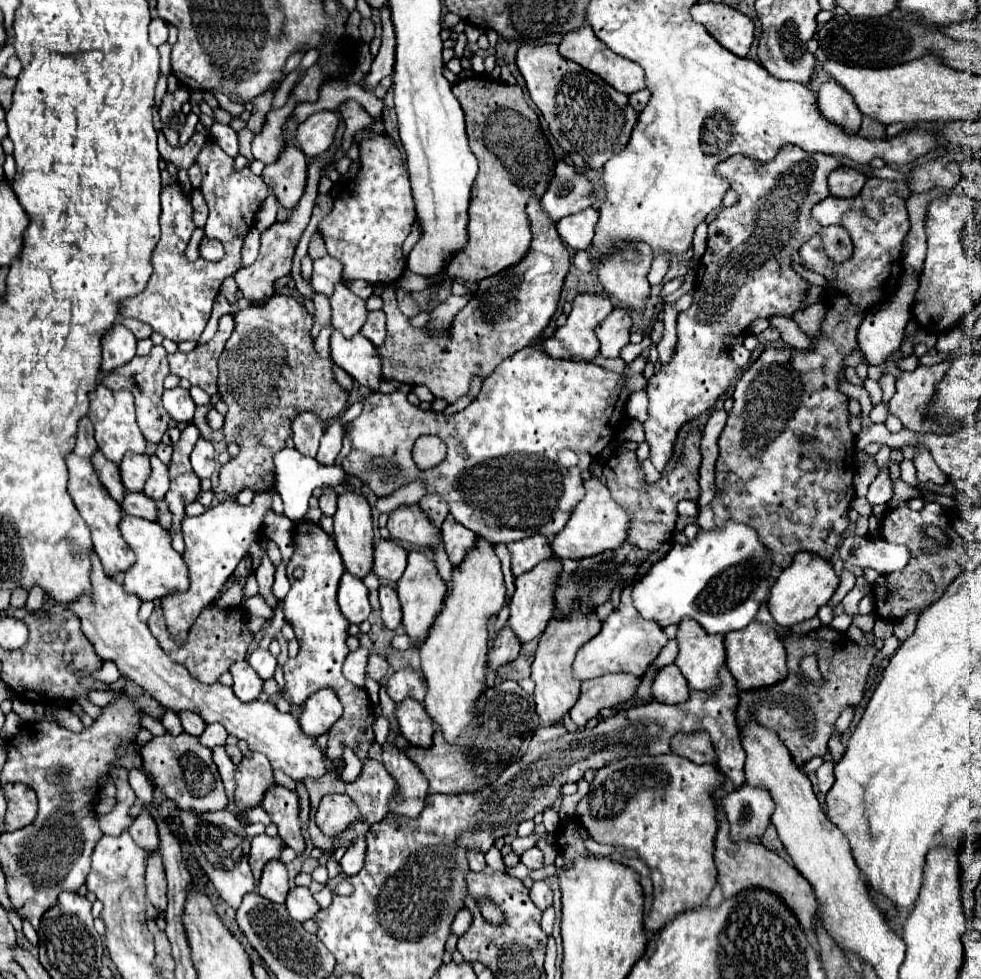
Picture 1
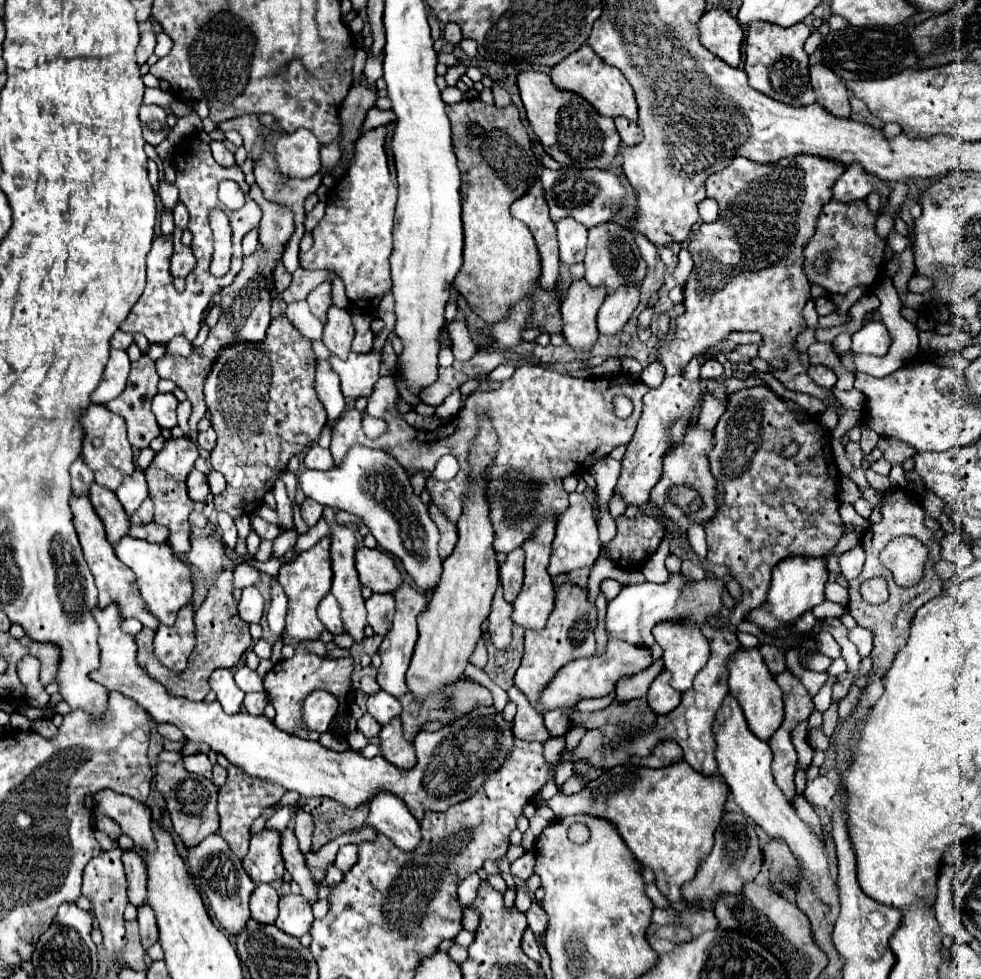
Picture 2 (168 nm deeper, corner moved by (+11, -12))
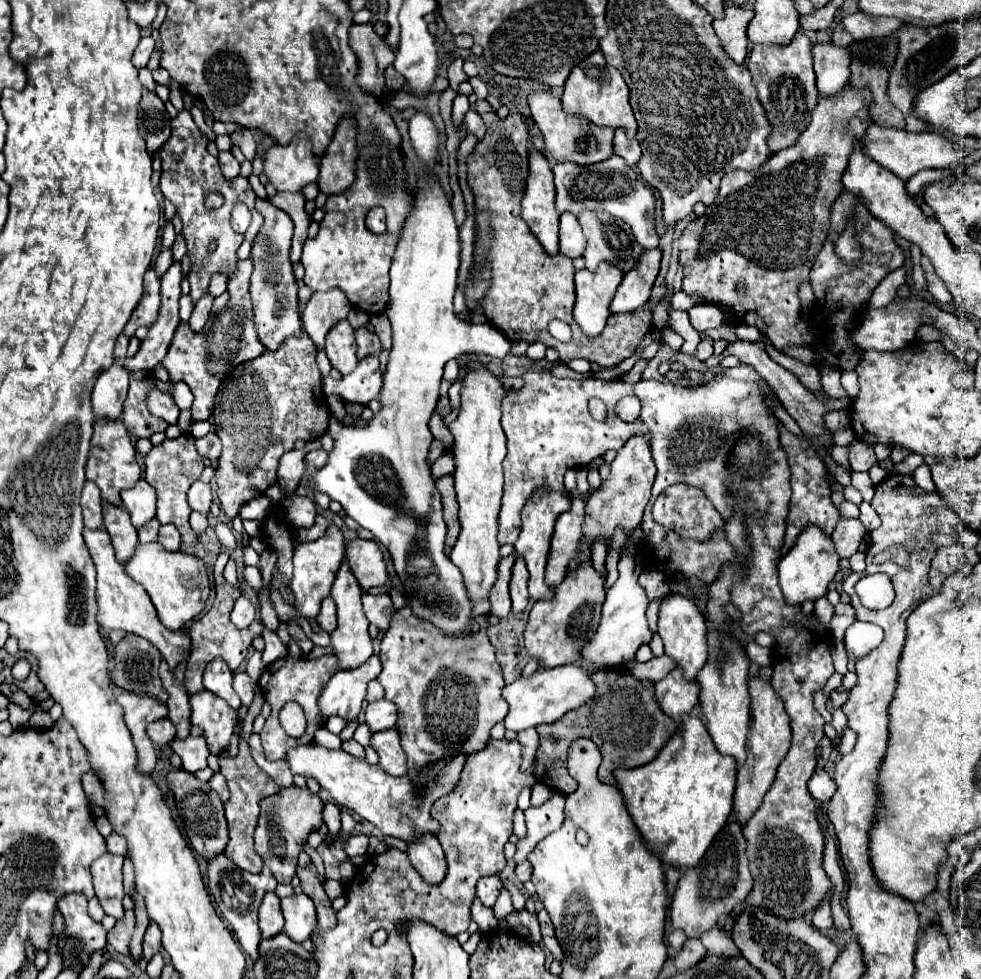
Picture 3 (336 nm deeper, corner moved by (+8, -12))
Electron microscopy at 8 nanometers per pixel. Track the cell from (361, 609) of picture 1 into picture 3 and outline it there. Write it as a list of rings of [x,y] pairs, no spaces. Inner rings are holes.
[[[328,596],[322,600],[322,608],[316,616],[316,624],[324,630],[324,632],[332,632],[336,626],[336,604],[334,600]]]

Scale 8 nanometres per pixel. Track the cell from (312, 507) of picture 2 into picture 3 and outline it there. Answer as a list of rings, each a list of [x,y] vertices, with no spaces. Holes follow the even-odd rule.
[[[292,494],[284,502],[284,512],[294,528],[310,528],[314,524],[314,516],[318,514],[318,506],[308,496]]]

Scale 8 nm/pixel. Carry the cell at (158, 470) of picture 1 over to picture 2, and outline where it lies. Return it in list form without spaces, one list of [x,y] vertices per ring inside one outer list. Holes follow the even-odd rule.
[[[145,498],[141,508],[131,514],[131,522],[151,522],[153,520],[153,500],[151,498]]]

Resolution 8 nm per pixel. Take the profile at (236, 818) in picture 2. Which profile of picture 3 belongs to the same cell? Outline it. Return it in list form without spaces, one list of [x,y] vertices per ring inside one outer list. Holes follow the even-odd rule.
[[[247,714],[242,722],[242,737],[238,744],[238,754],[234,758],[220,758],[220,774],[226,778],[228,782],[228,788],[230,788],[230,800],[224,804],[226,808],[226,820],[228,820],[228,830],[230,830],[230,842],[226,846],[226,856],[242,870],[246,872],[254,872],[258,874],[264,866],[262,858],[256,854],[254,846],[252,846],[252,834],[254,834],[254,826],[258,822],[258,812],[260,812],[260,806],[258,802],[270,794],[276,794],[280,788],[276,786],[276,782],[264,774],[252,754],[250,754],[249,738],[253,729],[253,723],[255,718],[250,714]]]

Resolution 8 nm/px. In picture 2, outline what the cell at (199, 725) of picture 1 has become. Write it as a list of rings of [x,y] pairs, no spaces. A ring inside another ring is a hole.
[[[159,724],[157,726],[159,734],[167,740],[185,740],[185,734],[177,728],[177,726],[171,726],[171,724]]]

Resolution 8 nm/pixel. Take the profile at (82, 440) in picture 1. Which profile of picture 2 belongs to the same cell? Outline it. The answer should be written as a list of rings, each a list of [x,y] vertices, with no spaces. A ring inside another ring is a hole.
[[[79,456],[73,464],[71,464],[71,484],[73,484],[73,492],[79,494],[87,494],[93,482],[93,474],[91,468],[87,468],[85,460]]]

